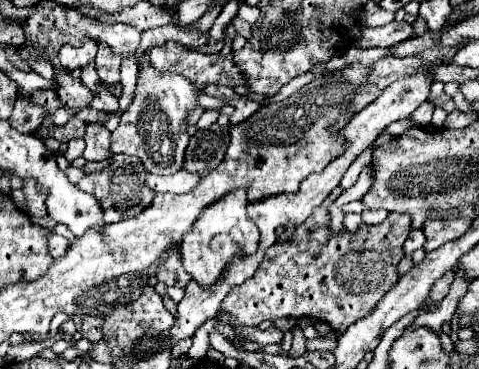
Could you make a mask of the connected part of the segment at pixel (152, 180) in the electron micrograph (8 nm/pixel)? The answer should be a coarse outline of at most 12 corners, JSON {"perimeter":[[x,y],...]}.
{"perimeter":[[179,171],[171,177],[147,173],[153,191],[189,193],[201,175]]}

